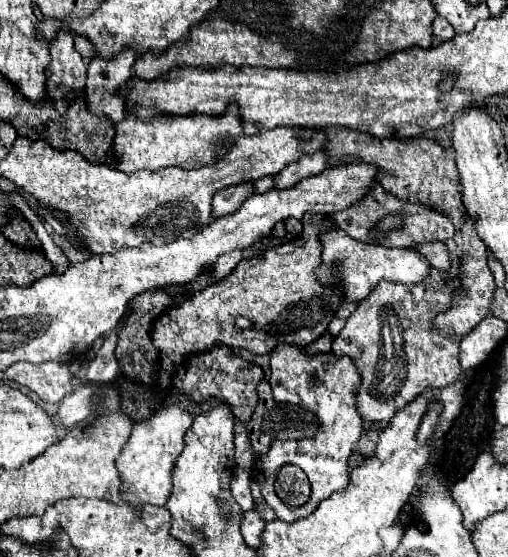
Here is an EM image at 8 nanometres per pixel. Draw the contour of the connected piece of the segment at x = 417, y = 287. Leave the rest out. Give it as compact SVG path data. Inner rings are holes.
M434 269L430 275L420 283L392 283L392 281L380 281L368 299L360 301L356 311L346 319L346 325L342 327L340 335L332 341L330 353L338 359L342 355L350 357L356 369L360 371L360 387L356 391L356 411L364 421L390 421L392 415L396 415L398 409L406 407L412 399L416 399L424 389L428 387L446 387L454 381L462 379L464 371L460 369L460 363L456 359L458 355L458 343L448 339L446 335L440 335L438 331L432 331L432 319L444 311L444 307L450 307L450 299L454 295L454 283L446 271Z

